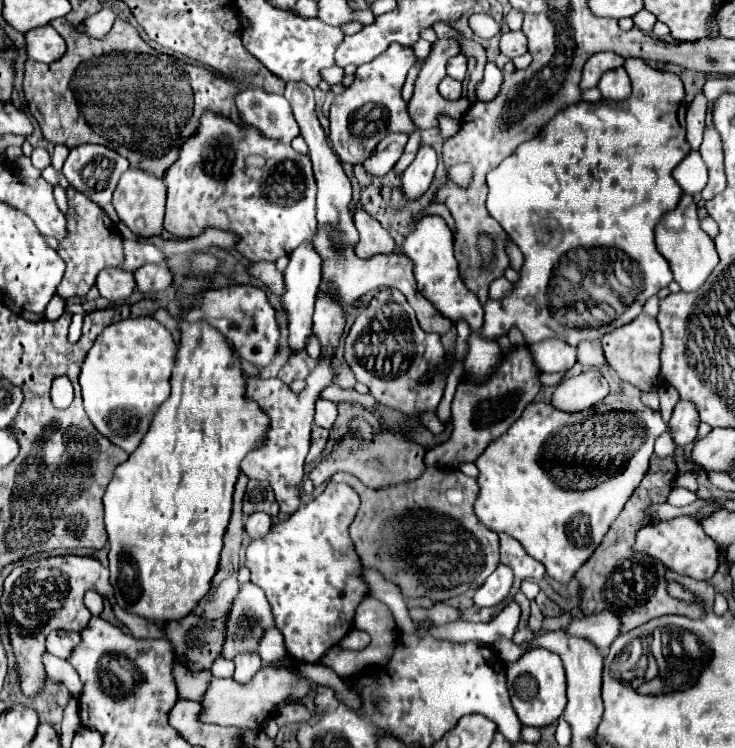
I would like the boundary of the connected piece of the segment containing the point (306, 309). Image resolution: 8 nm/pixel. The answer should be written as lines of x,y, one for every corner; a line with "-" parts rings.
302,244
290,254
290,262
286,270
282,272
284,276
284,294
280,296
282,308
286,310
288,316
288,346
292,354
300,352
306,348
306,340
312,334
312,312
314,312
314,302
320,286
320,256
316,254
312,244

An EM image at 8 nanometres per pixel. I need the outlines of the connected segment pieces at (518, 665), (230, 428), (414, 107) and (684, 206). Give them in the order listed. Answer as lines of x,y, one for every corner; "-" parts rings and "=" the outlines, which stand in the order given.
534,648
520,656
506,670
512,706
524,726
548,726
558,720
566,708
566,672
560,656
546,648
=
178,322
180,348
172,370
172,394
158,408
148,434
136,452
116,468
104,494
104,524
110,542
110,584
120,608
150,622
170,622
188,612
206,596
218,572
222,538
232,512
234,484
242,458
268,428
260,408
244,398
244,378
228,340
208,322
=
452,38
452,40
440,40
440,42
436,42
432,46
430,56
422,64
422,70
420,70
418,80
414,84
414,96
412,96
412,100
408,104
408,112
410,112
410,118
412,118
412,122
414,122
416,128
438,126
438,120
436,120
438,114
448,114
448,116
460,120
464,116
464,112
468,110
468,106
462,106
462,102
448,102
438,92
438,84
446,76
446,62
448,62
448,58
452,58
456,54
460,54
460,44
458,44
456,38
=
682,194
680,204
676,210
666,212
662,216
660,226
656,226
656,248
658,252
668,260
670,270
674,274
674,280
680,284
682,290
686,292
694,292
696,288
700,288
704,284
704,280
708,278
708,274
714,270
714,266
718,264
718,254
714,248
712,238
700,228
700,220
696,214
696,202
690,194

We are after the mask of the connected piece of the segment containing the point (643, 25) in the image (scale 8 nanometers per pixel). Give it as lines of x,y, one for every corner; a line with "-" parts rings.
642,10
642,12
638,12
634,18
634,24
636,24
636,28
640,28
642,32
652,32
652,28
654,28
654,24
656,24
656,16
652,16
648,10

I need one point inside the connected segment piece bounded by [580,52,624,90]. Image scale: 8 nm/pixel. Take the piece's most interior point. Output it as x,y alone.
598,64

